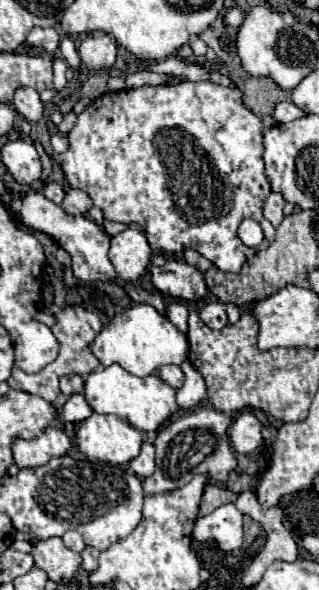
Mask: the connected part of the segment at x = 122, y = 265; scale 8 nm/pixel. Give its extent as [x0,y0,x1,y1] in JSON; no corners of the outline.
[109,230,151,282]

